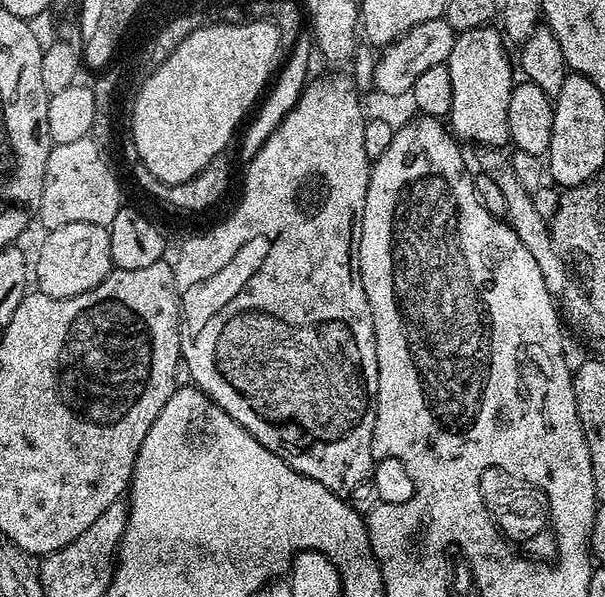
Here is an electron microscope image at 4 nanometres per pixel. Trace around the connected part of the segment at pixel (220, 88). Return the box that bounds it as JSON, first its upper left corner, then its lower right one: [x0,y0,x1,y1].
[131,19,281,183]

